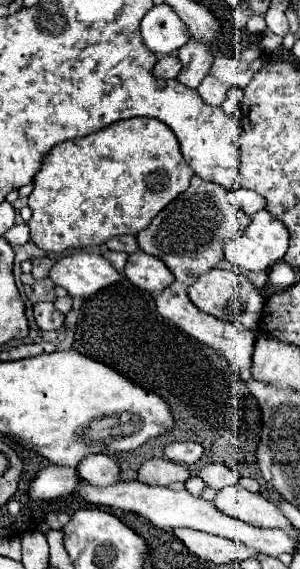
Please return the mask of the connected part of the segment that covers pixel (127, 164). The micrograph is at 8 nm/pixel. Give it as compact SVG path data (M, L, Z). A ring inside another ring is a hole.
M128 118L88 136L60 142L44 158L34 178L34 190L28 196L28 206L32 208L32 218L28 222L32 242L46 252L60 254L78 246L104 244L114 236L138 234L164 206L188 188L192 176L194 170L184 162L176 136L158 120Z

